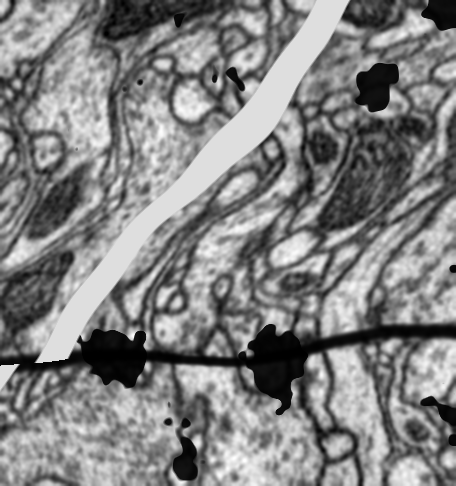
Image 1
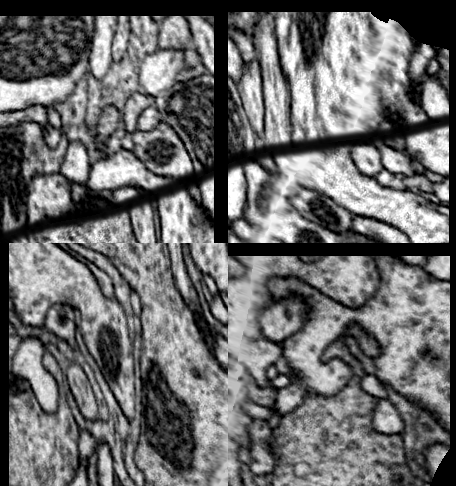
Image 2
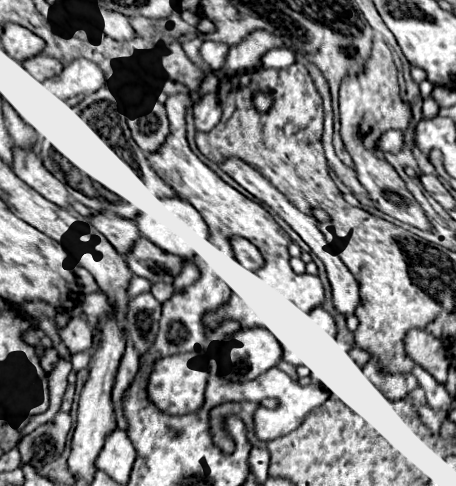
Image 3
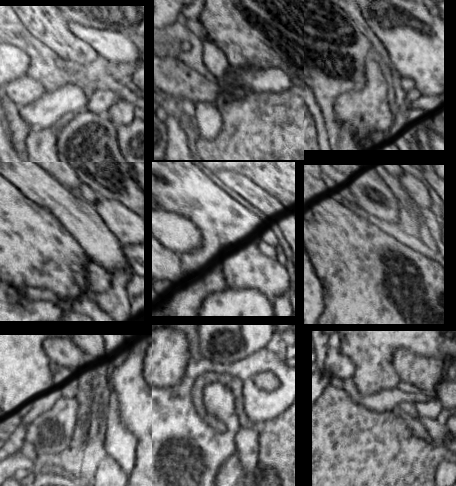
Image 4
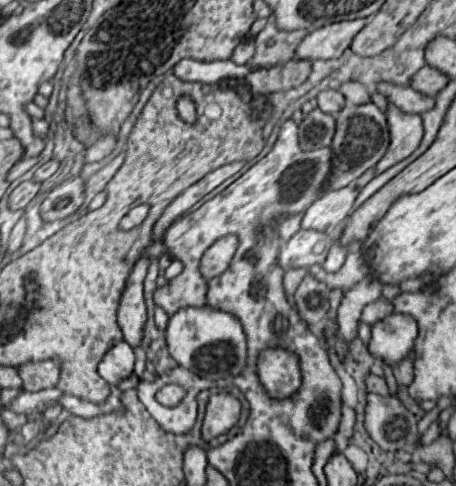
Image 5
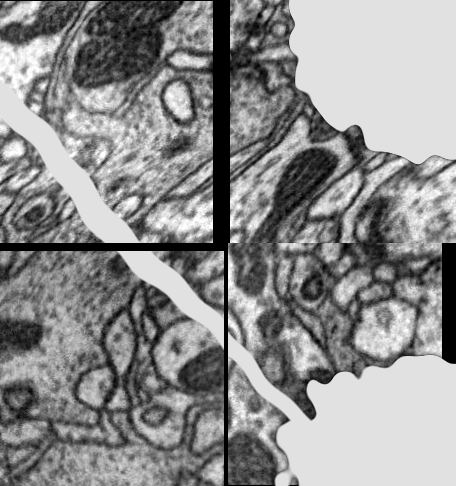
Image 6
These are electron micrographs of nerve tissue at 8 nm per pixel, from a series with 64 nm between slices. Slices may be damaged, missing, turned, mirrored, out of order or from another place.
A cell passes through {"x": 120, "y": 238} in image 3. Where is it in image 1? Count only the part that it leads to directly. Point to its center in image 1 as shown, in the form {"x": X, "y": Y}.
{"x": 345, "y": 256}

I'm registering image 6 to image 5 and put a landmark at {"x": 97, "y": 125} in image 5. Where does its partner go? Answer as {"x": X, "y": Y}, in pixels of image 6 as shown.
{"x": 89, "y": 117}

